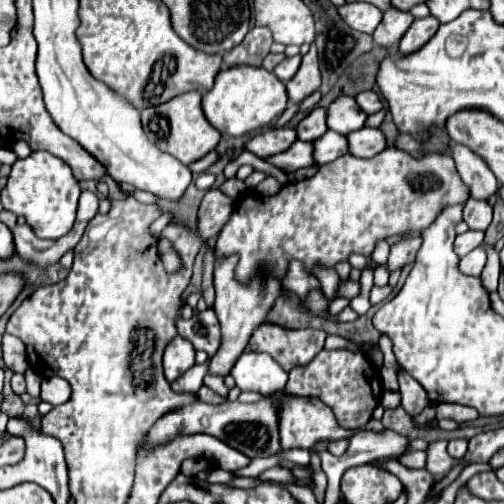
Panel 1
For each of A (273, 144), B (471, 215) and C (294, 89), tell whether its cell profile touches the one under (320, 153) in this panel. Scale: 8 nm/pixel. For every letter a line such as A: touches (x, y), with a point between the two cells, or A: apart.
A: apart
B: apart
C: apart

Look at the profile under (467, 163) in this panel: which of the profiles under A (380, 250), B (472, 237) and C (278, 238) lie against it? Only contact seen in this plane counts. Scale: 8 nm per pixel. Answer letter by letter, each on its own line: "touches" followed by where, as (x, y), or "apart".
A: apart
B: apart
C: touches (460, 175)

